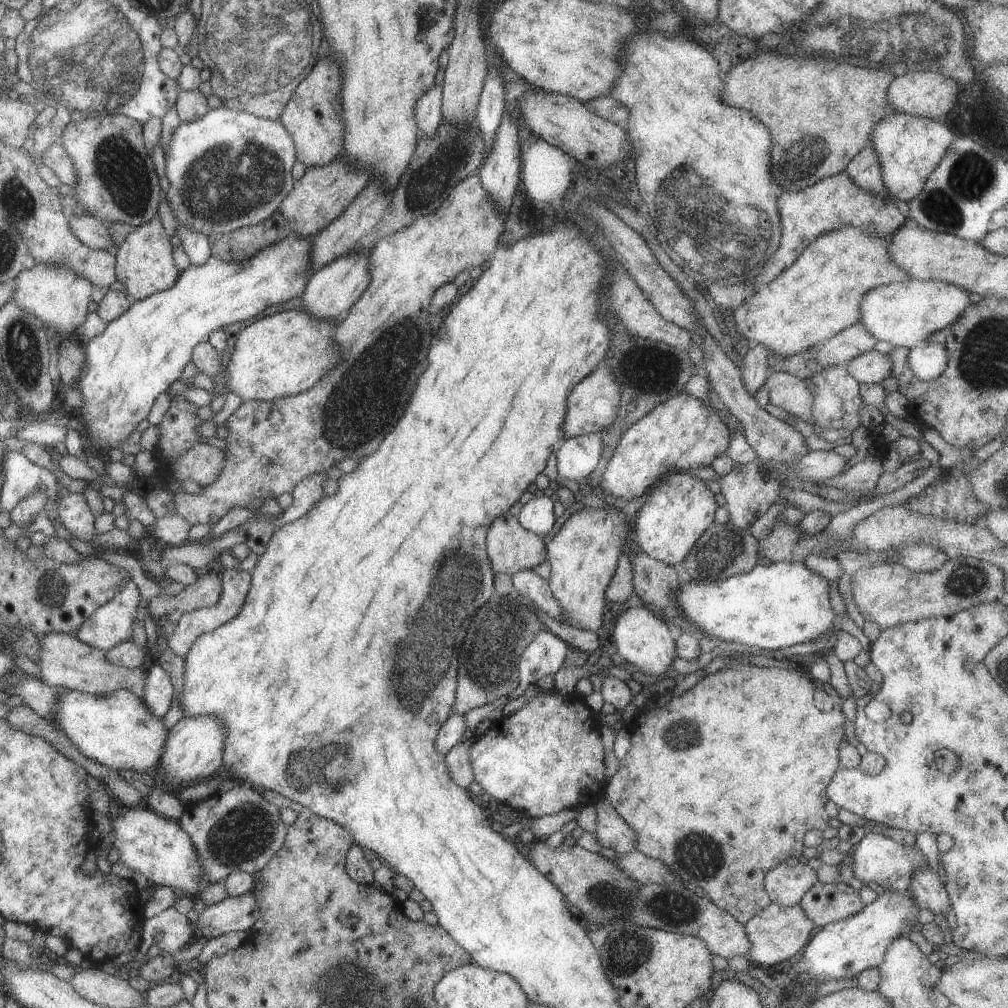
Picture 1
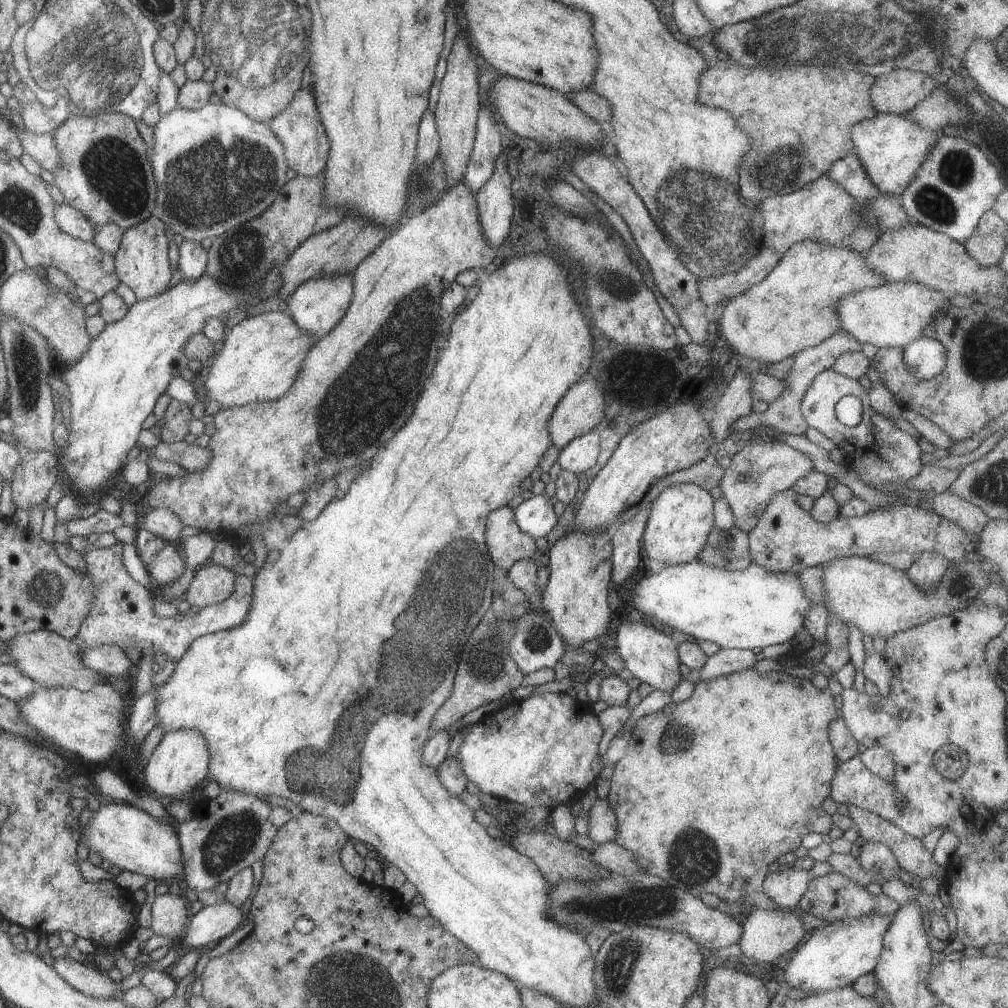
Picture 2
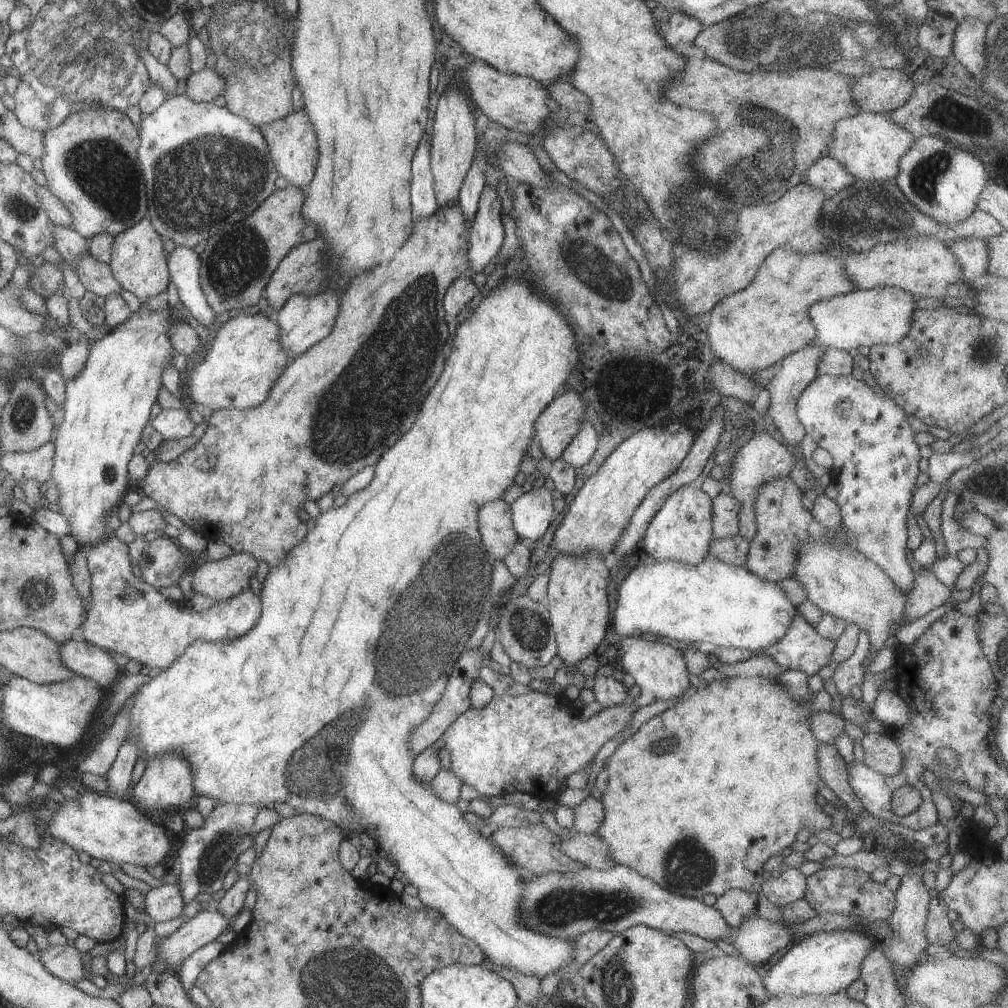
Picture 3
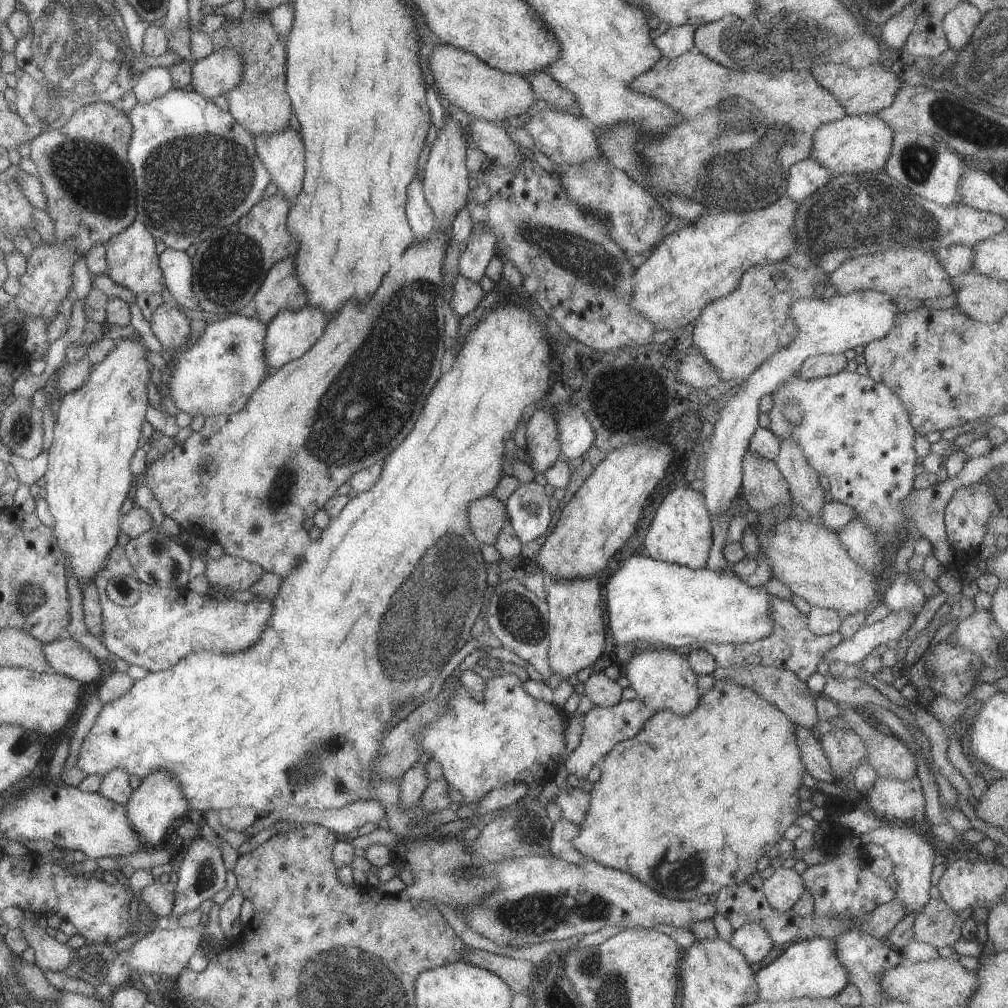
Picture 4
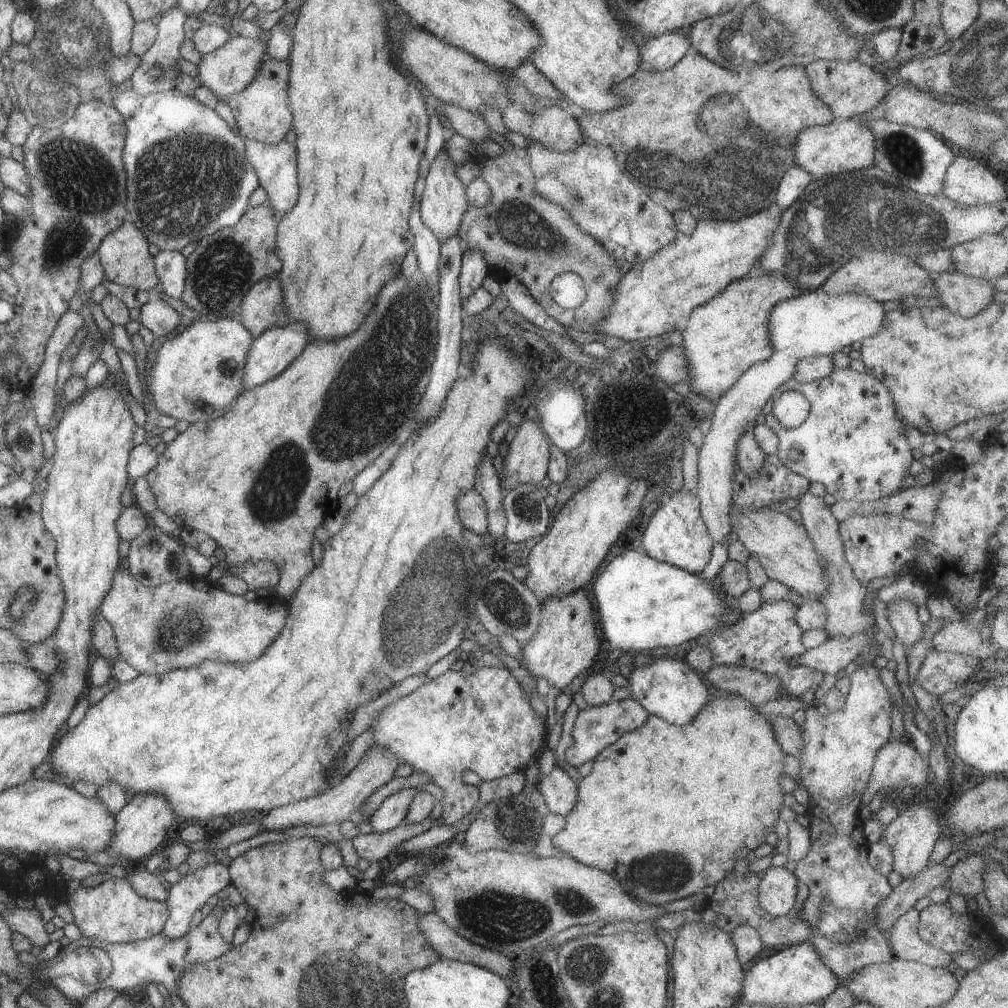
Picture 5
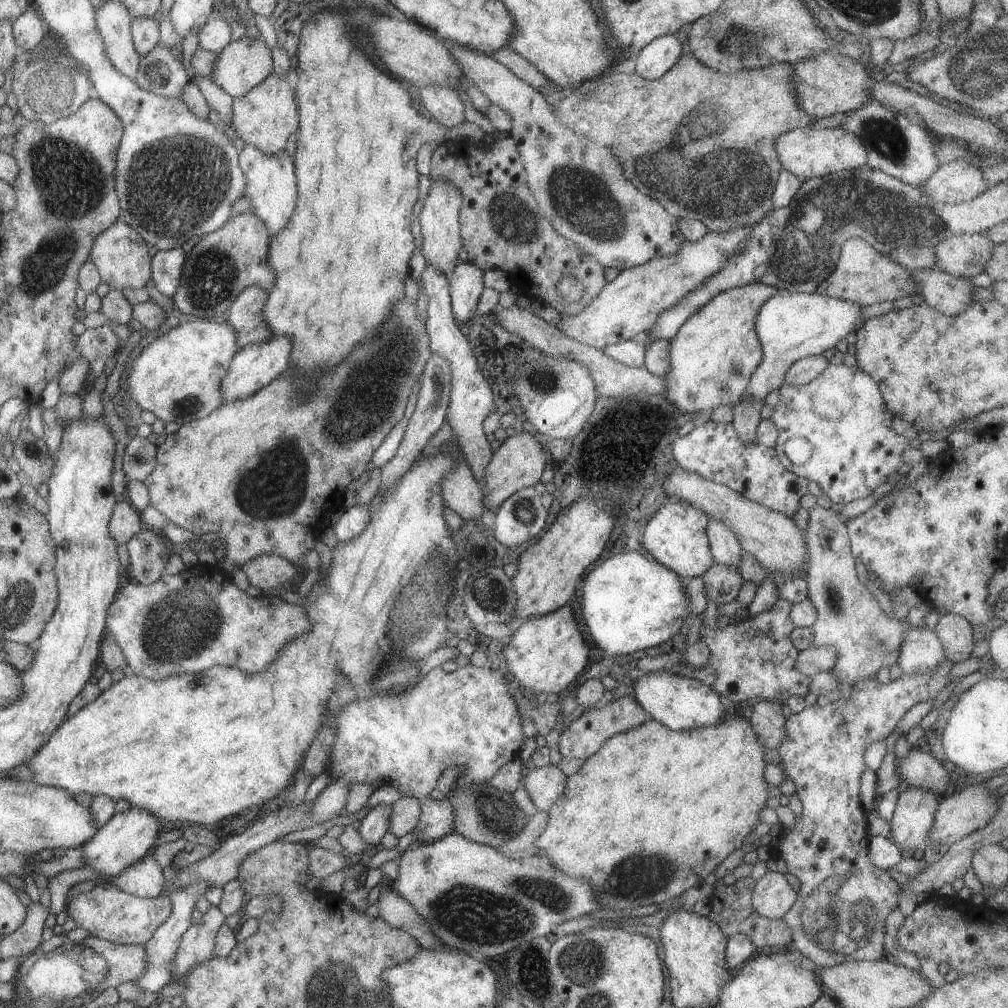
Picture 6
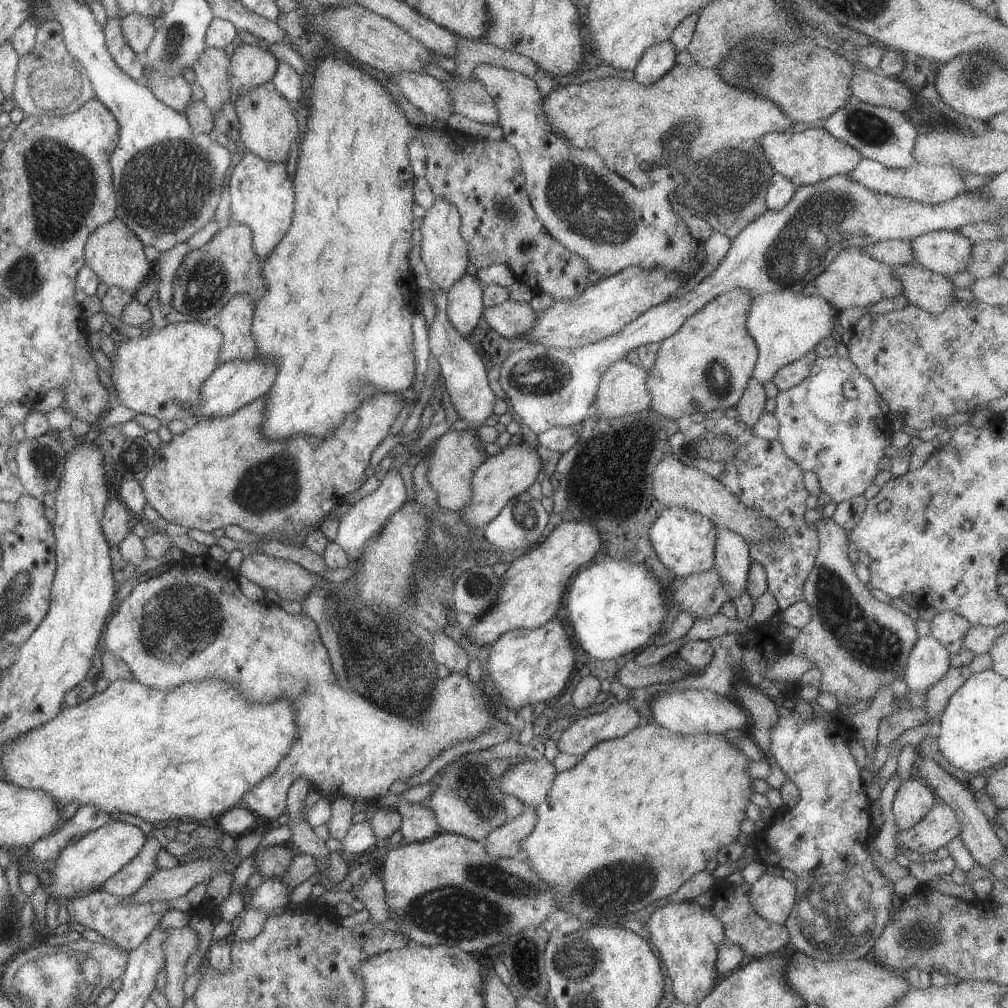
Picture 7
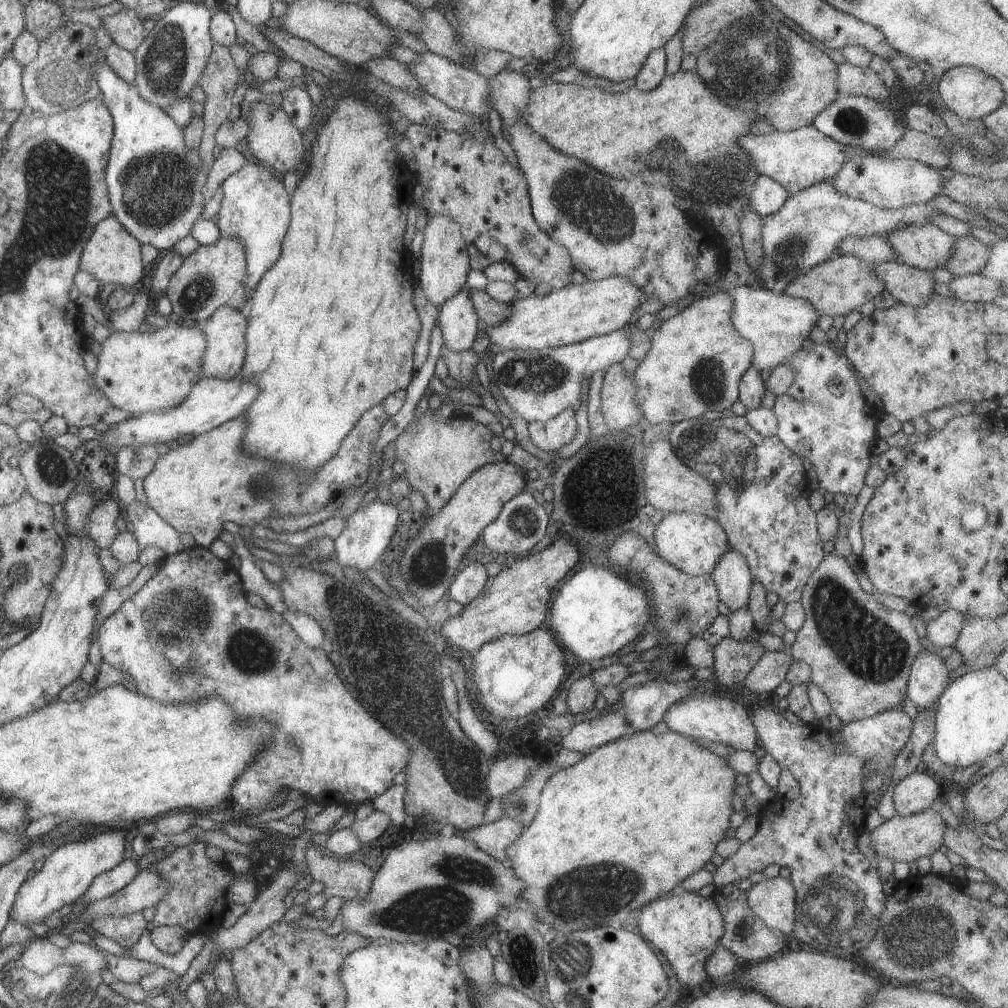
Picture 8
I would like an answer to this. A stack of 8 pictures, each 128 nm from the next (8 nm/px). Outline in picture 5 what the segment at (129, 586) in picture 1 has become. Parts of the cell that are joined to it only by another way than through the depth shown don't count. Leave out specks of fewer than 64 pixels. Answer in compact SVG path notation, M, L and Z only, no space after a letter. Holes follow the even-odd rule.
M124 564L115 572L112 588L104 596L100 612L113 628L120 659L125 660L141 675L161 675L202 664L204 660L248 664L262 656L272 641L276 640L288 616L286 601L276 594L248 601L243 596L229 594L217 582L208 582L206 577L196 578L194 573L180 582L165 582L156 587L147 587L136 580Z

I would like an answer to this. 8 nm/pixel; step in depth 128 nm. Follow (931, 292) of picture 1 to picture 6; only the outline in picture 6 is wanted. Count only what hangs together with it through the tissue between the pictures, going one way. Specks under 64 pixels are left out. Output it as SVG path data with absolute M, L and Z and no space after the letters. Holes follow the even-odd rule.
M788 293L773 296L766 300L756 317L756 332L760 338L764 358L752 372L748 388L742 396L748 400L762 400L773 390L784 384L788 368L801 358L823 355L851 332L858 332L864 324L861 321L864 306L840 300L828 295L814 293ZM709 515L706 532L714 562L738 568L744 550L734 532L722 520L716 520Z

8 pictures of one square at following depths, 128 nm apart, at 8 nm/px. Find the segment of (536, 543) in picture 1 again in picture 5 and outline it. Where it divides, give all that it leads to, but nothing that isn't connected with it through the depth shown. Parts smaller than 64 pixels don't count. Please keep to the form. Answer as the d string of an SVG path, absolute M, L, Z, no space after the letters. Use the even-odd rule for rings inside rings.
M470 490L456 498L458 514L464 527L483 536L488 532L488 510L479 492Z

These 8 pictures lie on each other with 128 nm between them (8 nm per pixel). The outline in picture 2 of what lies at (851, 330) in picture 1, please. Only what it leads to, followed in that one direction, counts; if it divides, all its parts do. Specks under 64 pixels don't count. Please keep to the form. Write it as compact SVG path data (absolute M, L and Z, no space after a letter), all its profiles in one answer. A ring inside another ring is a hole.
M839 330L830 338L824 340L824 342L813 347L805 348L802 352L799 352L796 355L794 366L792 366L790 374L783 379L784 384L786 384L784 394L782 394L776 402L769 404L768 410L765 412L752 412L751 414L737 418L734 422L730 422L730 424L732 424L731 430L733 432L744 432L750 430L752 427L764 425L771 427L772 429L777 429L778 432L785 432L786 434L798 434L798 436L800 436L800 434L805 434L809 426L802 414L801 402L806 390L810 388L814 378L816 378L816 376L823 370L834 366L834 362L836 362L844 352L860 352L862 351L862 345L863 344L860 344L854 336L850 336L850 334L846 334L846 332Z

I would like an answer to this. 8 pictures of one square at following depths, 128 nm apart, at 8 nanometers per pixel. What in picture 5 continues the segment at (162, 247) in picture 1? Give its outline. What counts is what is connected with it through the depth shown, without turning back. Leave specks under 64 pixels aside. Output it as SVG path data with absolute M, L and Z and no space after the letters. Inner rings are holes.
M124 221L120 228L110 232L104 237L97 254L100 258L102 268L104 269L105 278L110 282L125 287L136 288L138 291L151 292L161 281L155 268L154 256L150 254L150 242L136 224Z

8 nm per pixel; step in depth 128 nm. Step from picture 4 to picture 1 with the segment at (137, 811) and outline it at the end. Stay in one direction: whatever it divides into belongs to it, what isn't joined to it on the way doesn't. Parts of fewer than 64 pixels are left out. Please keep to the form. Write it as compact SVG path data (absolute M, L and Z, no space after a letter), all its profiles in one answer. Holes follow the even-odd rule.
M212 715L186 716L168 731L168 740L160 758L158 784L190 784L200 779L208 779L214 772L222 769L224 758L226 728L220 718Z

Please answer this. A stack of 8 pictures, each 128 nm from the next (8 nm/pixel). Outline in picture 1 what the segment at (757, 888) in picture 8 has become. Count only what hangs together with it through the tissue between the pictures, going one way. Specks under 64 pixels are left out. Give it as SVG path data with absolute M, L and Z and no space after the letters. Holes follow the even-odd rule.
M800 862L797 866L782 863L772 868L765 876L765 889L771 903L791 907L799 905L804 893L818 882L816 871Z

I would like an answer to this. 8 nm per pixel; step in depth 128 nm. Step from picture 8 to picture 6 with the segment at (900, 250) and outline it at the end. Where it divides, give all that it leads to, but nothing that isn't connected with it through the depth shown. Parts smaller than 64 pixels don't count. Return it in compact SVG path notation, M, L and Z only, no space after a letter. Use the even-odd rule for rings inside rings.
M974 233L950 236L933 246L937 268L958 277L981 274L992 258L994 242L986 234Z

